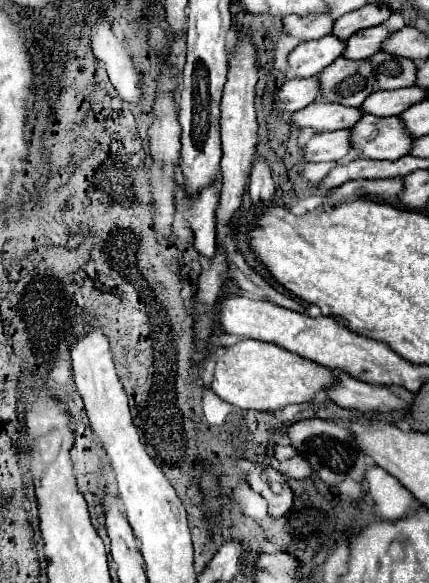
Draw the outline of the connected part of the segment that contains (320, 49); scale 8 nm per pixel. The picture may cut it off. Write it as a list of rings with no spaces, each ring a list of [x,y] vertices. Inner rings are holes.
[[[332,35],[316,41],[302,41],[288,55],[288,69],[284,71],[284,77],[314,77],[316,73],[320,73],[320,69],[324,69],[324,65],[336,61],[342,55],[344,47],[346,43]]]

